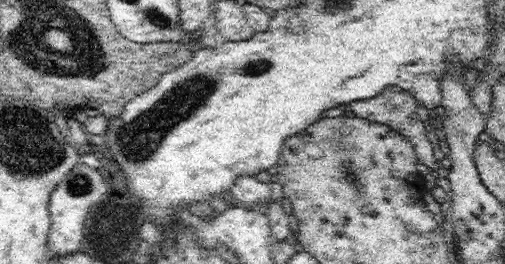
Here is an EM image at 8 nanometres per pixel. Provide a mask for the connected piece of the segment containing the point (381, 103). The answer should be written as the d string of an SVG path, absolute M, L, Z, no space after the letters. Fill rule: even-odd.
M386 86L374 98L352 101L349 104L342 105L341 108L353 116L379 122L398 131L399 134L402 134L413 145L417 161L428 167L429 171L437 171L440 166L437 143L431 134L429 126L416 113L416 106L416 97L410 91L404 90L399 86Z

